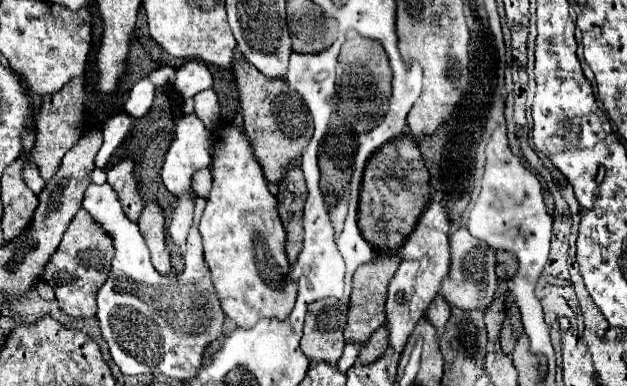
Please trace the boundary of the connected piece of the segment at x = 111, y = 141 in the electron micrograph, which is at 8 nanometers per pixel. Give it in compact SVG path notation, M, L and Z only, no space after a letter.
M120 112L120 114L112 116L104 124L104 130L102 130L104 132L104 144L102 144L100 152L96 154L96 160L94 160L96 168L104 168L106 166L106 162L112 156L112 152L116 150L116 146L128 136L130 128L132 128L132 118L126 112Z

